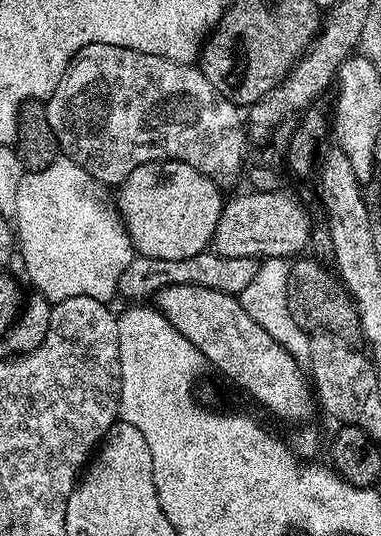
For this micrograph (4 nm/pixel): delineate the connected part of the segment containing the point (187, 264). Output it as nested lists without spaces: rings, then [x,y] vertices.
[[[213,251],[192,255],[192,259],[152,259],[135,256],[132,263],[120,275],[118,293],[126,296],[130,303],[142,303],[153,298],[164,287],[173,285],[195,285],[212,287],[212,291],[224,291],[239,295],[256,276],[259,262],[252,257],[220,257]]]

